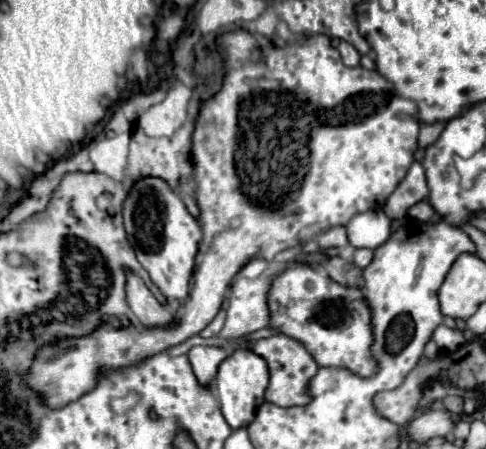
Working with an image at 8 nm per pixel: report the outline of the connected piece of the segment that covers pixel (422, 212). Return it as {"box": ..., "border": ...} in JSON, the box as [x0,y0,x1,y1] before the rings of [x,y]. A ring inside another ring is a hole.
{"box":[408,201,442,223],"border":[[[422,201],[422,203],[414,205],[414,207],[408,211],[408,215],[410,215],[412,219],[420,221],[420,223],[436,223],[436,221],[442,219],[442,217],[432,209],[432,205],[430,205],[428,201]]]}

